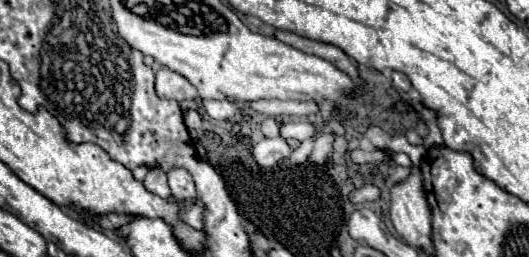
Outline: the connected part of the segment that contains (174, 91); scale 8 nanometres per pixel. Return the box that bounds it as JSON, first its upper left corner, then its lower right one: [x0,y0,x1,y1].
[156,68,198,100]

